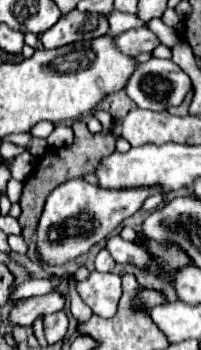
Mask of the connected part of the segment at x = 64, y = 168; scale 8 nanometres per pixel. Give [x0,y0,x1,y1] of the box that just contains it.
[17,120,117,244]

